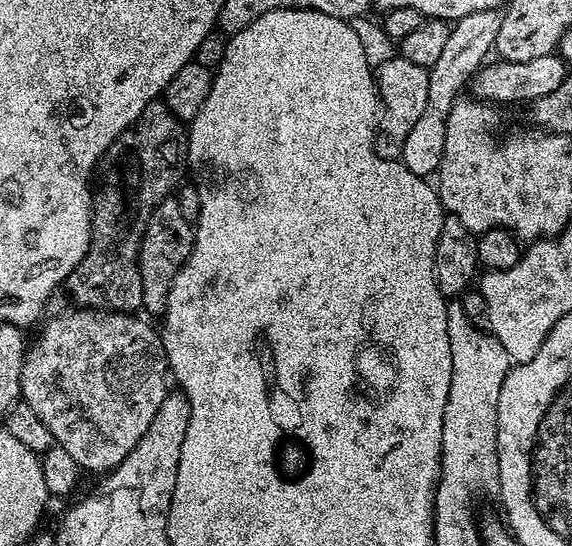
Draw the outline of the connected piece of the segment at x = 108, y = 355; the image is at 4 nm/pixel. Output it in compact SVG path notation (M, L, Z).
M73 308L67 314L62 314L59 318L54 318L42 330L42 335L35 342L31 341L26 347L26 354L22 357L22 392L21 401L25 405L32 408L32 412L36 412L36 416L44 424L48 424L48 430L52 432L55 443L63 446L72 460L76 460L76 464L83 471L86 470L102 470L101 472L109 472L115 466L119 466L124 459L132 452L132 448L136 448L136 444L140 444L140 440L144 436L144 432L148 432L148 428L152 424L152 420L156 416L156 412L160 408L160 404L167 396L168 387L166 387L166 378L168 382L168 363L166 360L166 350L162 346L162 336L157 329L153 330L147 319L134 318L130 312L115 312L112 310L103 310L101 308Z

